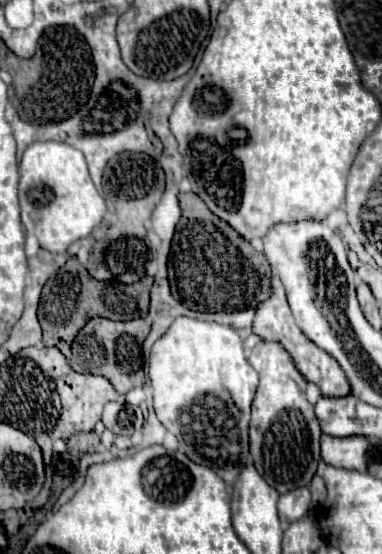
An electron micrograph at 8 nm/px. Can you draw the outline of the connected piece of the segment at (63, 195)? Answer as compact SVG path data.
M34 142L20 160L20 210L22 224L34 234L48 252L66 252L66 248L86 238L106 212L106 202L92 184L84 154L66 142Z

